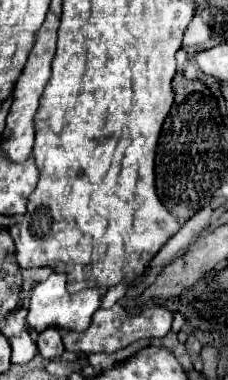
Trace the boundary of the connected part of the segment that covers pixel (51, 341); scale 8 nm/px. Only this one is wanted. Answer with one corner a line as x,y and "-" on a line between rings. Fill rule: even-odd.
49,327
47,331
43,331
37,337
37,347
39,347
39,353
45,359
59,359
61,353
65,351
65,347
61,343
61,335
59,335
59,331
55,327

